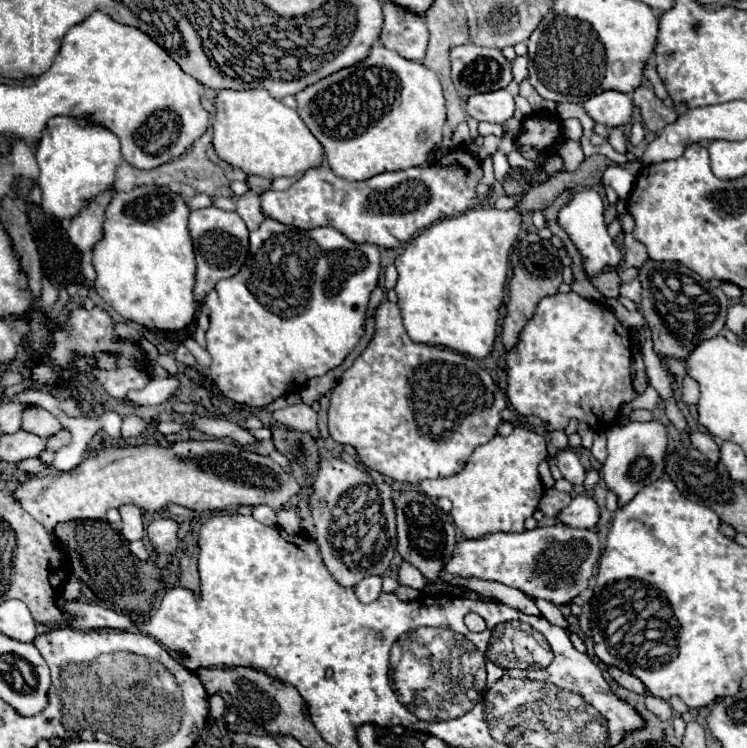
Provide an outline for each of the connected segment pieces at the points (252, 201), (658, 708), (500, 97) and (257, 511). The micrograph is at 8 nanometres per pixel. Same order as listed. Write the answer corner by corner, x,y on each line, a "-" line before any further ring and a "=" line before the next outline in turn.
246,192
244,196
240,196
238,200
236,200
236,212
238,212
238,216
246,222
246,226
250,228
250,230
256,230
262,222
264,222
264,214
262,214
262,206
260,206
260,196
256,194
256,192
=
652,694
646,696
646,708
648,708
656,718
660,718
660,720
670,720
670,718
672,718
672,708
670,708
670,704
668,704
666,700
662,700
662,698
652,696
=
508,90
500,92
488,92
480,96
472,96
468,100
468,114
476,120
492,122
492,124
504,124
514,116
514,98
=
256,506
254,508
254,518
262,524
268,524
268,526
276,524
276,512
270,506

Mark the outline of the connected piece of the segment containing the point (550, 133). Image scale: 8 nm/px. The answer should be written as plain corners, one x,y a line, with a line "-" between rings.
556,116
526,118
522,124
522,134
516,138
518,144
534,146
538,150
548,150
560,140
562,140
562,132
560,132
560,120

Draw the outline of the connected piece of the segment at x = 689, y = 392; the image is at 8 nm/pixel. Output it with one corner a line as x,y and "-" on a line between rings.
690,376
684,378
684,386
682,386
682,394
684,394
684,402
688,406
694,406
698,404
698,398
700,398
700,390
698,390
698,382

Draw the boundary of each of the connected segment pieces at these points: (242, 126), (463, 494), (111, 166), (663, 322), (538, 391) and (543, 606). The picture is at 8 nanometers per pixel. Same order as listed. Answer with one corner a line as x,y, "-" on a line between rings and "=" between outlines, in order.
222,90
216,98
216,116
214,116
214,150
216,154
234,168
244,170
246,174
262,176
274,180
278,176
302,176
310,168
318,168
326,162
322,144
306,128
296,110
284,106
280,100
272,98
268,90
=
514,428
508,438
494,436
488,444
476,448
462,472
448,478
424,480
420,490
426,496
446,496
452,500
452,518
466,538
484,536
488,532
522,532
524,520
534,514
544,494
538,476
538,464
546,460
546,438
534,430
=
56,116
48,122
42,140
36,146
36,160
40,166
42,208
60,220
76,218
100,192
112,190
116,168
122,162
120,140
102,126
94,126
88,118
=
648,260
640,268
642,280
642,300
640,310
646,318
648,328
652,330
652,344
654,352
662,358
686,360
692,350
714,336
718,336
726,324
726,310
728,298
720,288
712,288
710,282
700,278
696,272
672,262
656,262
=
576,292
556,294
544,298
538,304
534,318
520,334
520,342
506,354
508,364
508,400
522,416
538,416
548,422
548,430
566,428
570,418
586,422
594,432
608,430
624,402
636,398
630,376
632,342
630,330
618,322
618,318
600,302
586,300
=
536,600
536,606
540,608
542,616
554,624
554,626
560,626
560,628
570,628
570,622
564,618
564,614
554,606
554,604
548,604
546,600

